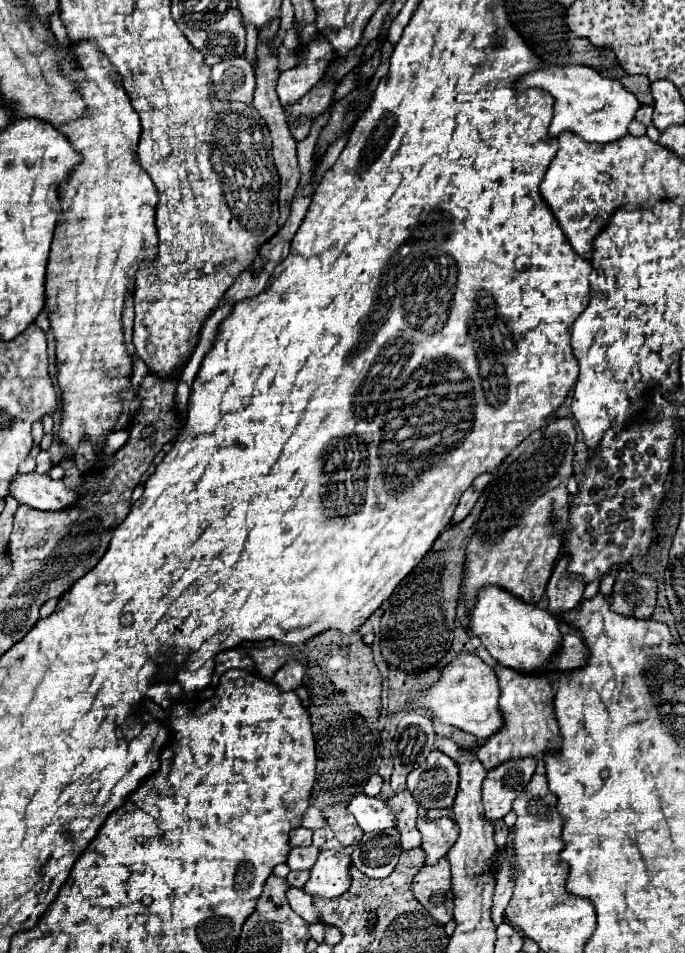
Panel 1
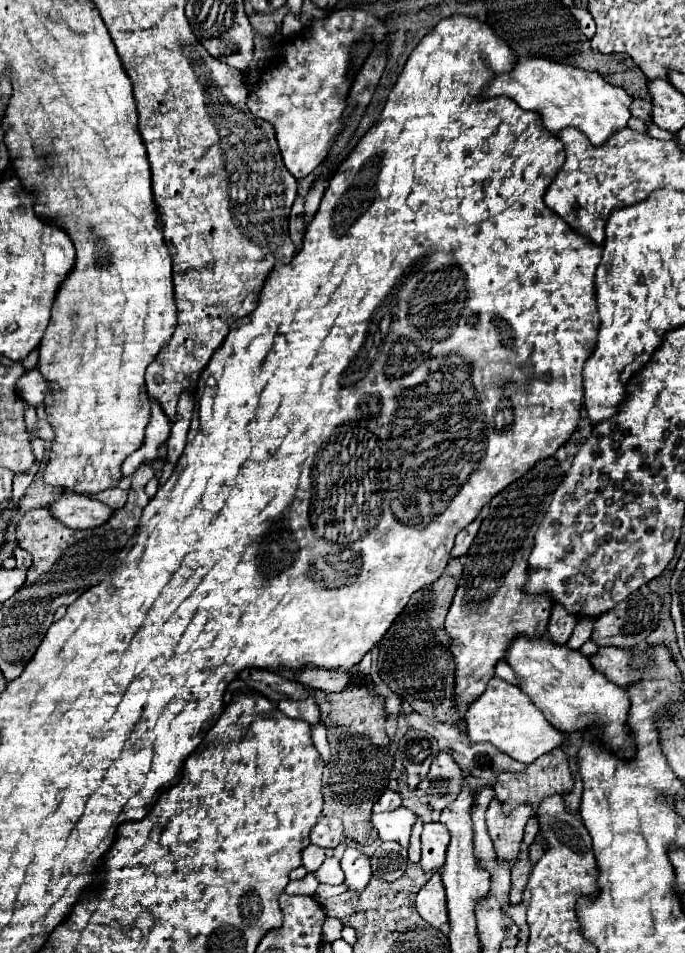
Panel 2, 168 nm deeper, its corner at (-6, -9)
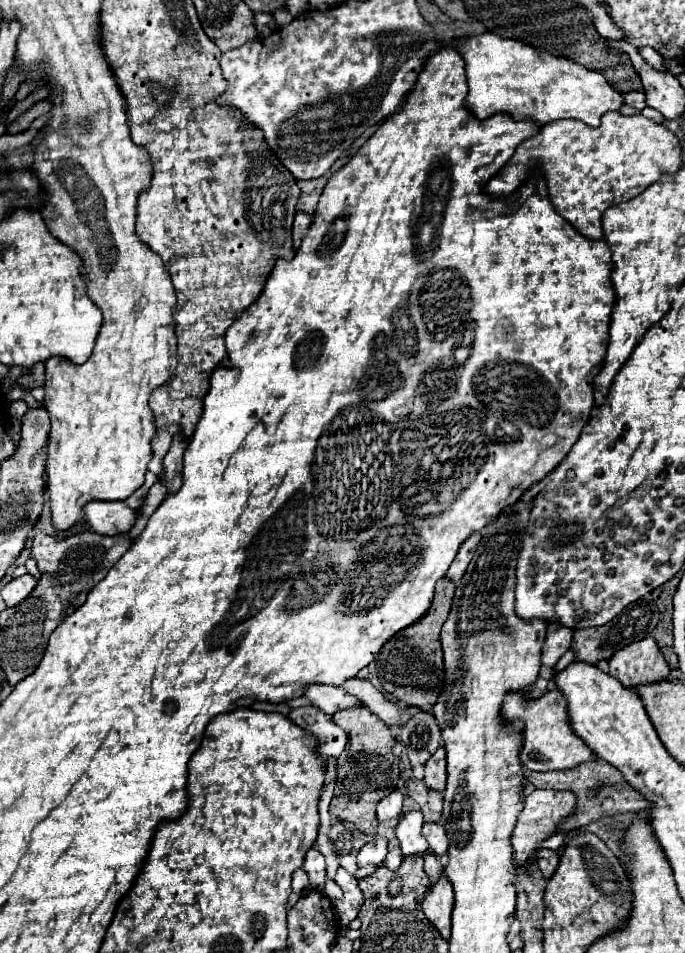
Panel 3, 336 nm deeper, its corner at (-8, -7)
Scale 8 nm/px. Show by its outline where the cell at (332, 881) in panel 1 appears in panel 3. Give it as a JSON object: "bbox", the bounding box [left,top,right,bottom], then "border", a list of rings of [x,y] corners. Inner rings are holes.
{"bbox":[358,838,388,866],"border":[[[374,838],[362,846],[358,852],[358,866],[370,866],[370,864],[382,864],[388,854],[388,838]]]}

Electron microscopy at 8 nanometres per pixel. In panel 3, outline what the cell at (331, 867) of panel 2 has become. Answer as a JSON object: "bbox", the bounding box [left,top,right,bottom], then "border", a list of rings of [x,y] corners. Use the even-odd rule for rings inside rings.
{"bbox":[332,868,364,926],"border":[[[338,868],[336,884],[342,888],[343,897],[333,901],[332,906],[336,920],[342,926],[346,926],[346,924],[350,924],[358,916],[360,906],[364,904],[364,894],[362,894],[362,890],[358,886],[358,880],[350,872],[346,872],[344,868]]]}

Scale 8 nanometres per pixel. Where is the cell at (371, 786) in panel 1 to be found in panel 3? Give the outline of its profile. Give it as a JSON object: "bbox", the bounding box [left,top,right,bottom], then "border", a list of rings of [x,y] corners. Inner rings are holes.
{"bbox":[376,790,402,822],"border":[[[394,790],[392,794],[388,794],[388,796],[378,804],[376,816],[378,816],[380,822],[384,822],[384,820],[396,818],[400,812],[402,812],[402,792]]]}

